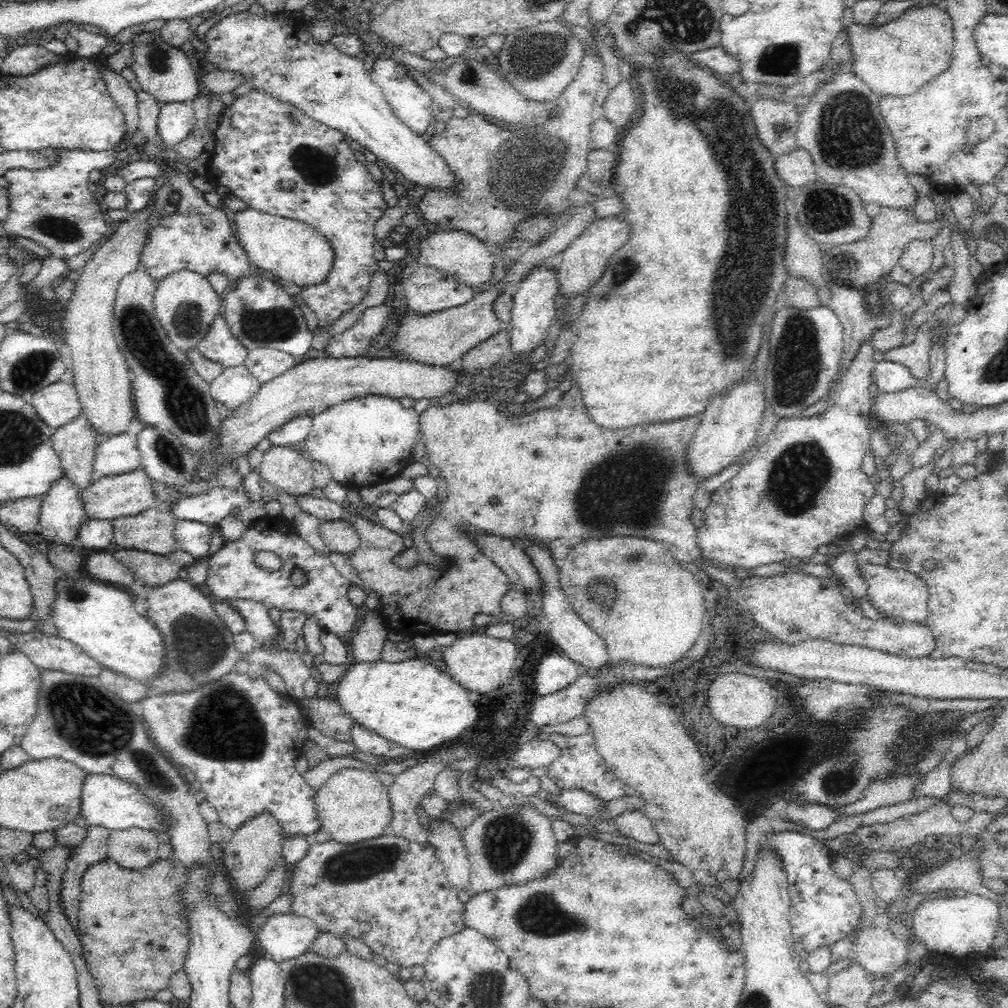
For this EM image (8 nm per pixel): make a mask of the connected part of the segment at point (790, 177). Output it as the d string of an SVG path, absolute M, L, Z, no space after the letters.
M800 148L790 154L776 156L774 168L780 180L788 184L792 192L809 182L818 180L812 157L809 152Z

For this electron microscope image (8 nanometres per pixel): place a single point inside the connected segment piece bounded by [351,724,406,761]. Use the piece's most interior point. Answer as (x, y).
(365, 740)

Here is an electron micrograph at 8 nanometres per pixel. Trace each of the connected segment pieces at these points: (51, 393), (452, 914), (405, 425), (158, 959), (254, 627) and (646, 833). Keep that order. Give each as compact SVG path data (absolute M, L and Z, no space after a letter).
M60 380L26 398L40 420L52 430L68 424L82 414L82 406L74 383Z
M388 832L371 840L362 840L361 842L352 844L340 844L334 840L324 842L323 844L312 841L305 856L293 864L293 868L289 874L289 885L286 890L292 896L292 903L289 908L292 913L309 918L318 931L333 934L342 941L348 940L348 938L357 938L360 941L364 941L374 955L380 954L380 956L384 956L387 962L396 963L399 967L402 966L410 970L413 966L423 966L426 960L428 960L432 948L440 940L460 932L465 927L463 925L463 918L461 917L464 907L456 898L458 896L458 890L454 888L452 883L448 882L444 865L440 857L433 850L433 846L429 845L428 847L424 847L423 845L399 838L399 836L392 835Z
M364 395L335 404L312 417L310 434L304 438L305 450L309 458L328 466L331 480L347 488L367 487L382 484L399 476L404 468L413 463L412 446L419 440L419 414L414 407L406 408L399 398L386 395Z
M112 859L92 863L81 880L79 904L80 942L86 966L98 987L104 1006L123 1005L135 1000L152 999L158 990L169 986L173 972L184 966L189 945L187 917L177 899L179 884L189 868L177 866L171 860L156 860L142 872L121 868Z
M215 600L231 606L246 624L246 631L250 632L258 644L268 644L278 636L278 627L271 620L263 604L256 600Z
M632 810L632 812L624 812L616 817L610 830L632 837L638 842L649 842L650 844L658 844L660 837L658 831L654 828L652 821L645 813Z

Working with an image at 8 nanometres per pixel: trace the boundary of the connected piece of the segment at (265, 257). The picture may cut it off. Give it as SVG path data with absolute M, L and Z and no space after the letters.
M253 209L235 212L232 224L236 226L239 244L256 264L257 271L295 289L324 282L333 263L333 248L312 226Z

